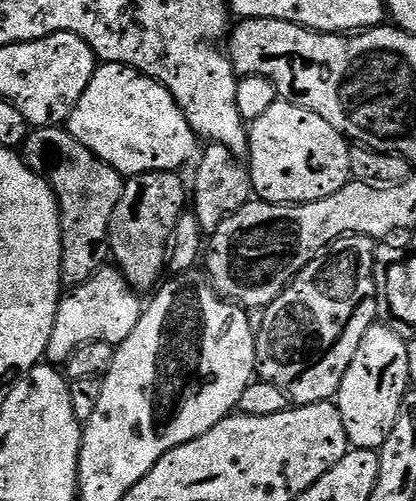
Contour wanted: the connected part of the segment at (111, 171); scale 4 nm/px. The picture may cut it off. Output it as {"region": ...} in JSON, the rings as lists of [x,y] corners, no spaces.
{"region":[[[64,127],[30,131],[29,139],[23,145],[24,155],[35,155],[37,144],[45,147],[45,160],[53,164],[47,171],[47,179],[57,196],[57,209],[61,215],[61,282],[66,289],[72,290],[86,284],[96,272],[106,267],[110,259],[109,223],[125,189],[125,180],[120,172],[87,150],[87,146]]]}

